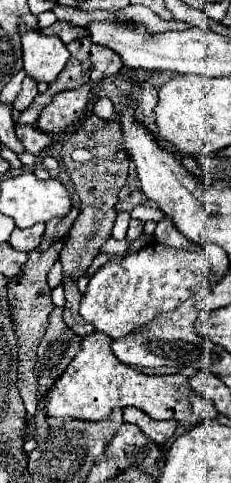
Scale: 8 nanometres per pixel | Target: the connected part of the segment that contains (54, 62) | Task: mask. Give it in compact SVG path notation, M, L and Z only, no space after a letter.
M25 24L19 26L19 32L23 42L25 74L37 82L53 84L69 60L65 44L57 36L43 36L35 30L27 32Z

